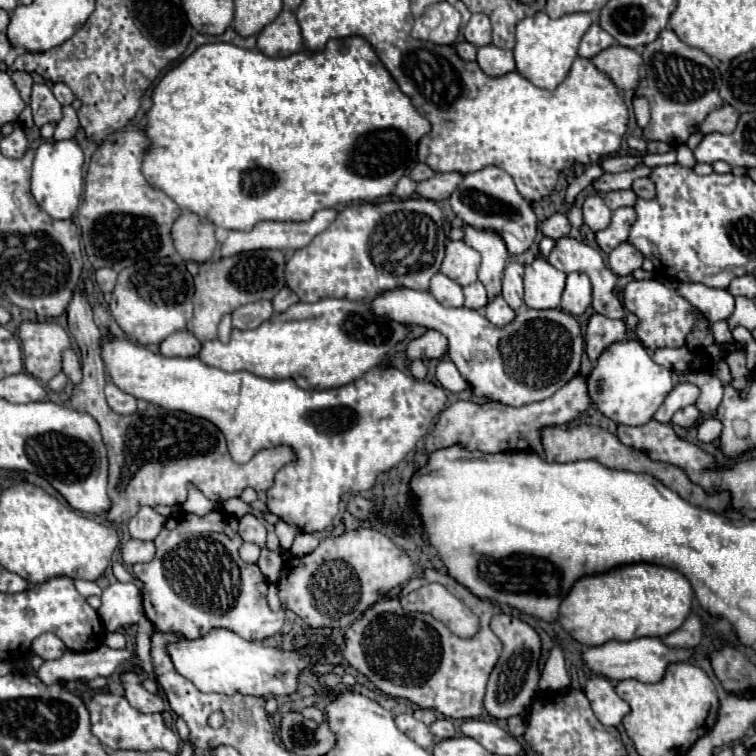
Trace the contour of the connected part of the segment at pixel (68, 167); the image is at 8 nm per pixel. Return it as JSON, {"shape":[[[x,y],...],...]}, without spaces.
{"shape":[[[44,142],[38,146],[32,166],[32,196],[56,220],[70,220],[76,214],[82,194],[82,164],[84,156],[76,142]]]}

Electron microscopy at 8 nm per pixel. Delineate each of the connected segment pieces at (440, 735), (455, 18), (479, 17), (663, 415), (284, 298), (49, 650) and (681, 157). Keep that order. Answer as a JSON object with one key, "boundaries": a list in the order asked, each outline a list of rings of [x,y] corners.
{"boundaries":[[[[438,718],[430,724],[430,732],[436,736],[436,740],[444,740],[444,738],[452,738],[456,734],[454,724],[448,718]]],[[[440,2],[436,4],[436,8],[442,14],[440,24],[436,28],[428,28],[418,18],[412,26],[412,36],[418,40],[434,42],[434,44],[454,44],[458,38],[458,30],[460,30],[460,12],[448,2]]],[[[472,14],[470,22],[464,26],[462,34],[470,44],[474,44],[478,48],[484,44],[490,44],[490,36],[492,36],[490,18],[486,14]]],[[[676,384],[672,388],[672,392],[666,396],[664,404],[654,414],[654,420],[662,422],[662,424],[670,424],[670,418],[674,416],[674,412],[694,404],[698,394],[700,394],[700,390],[694,384]]],[[[284,286],[274,298],[272,298],[272,306],[274,306],[274,312],[284,312],[286,308],[290,308],[292,304],[298,302],[298,296],[288,288]]],[[[46,632],[46,634],[40,634],[34,642],[32,642],[32,646],[30,646],[30,652],[32,654],[38,654],[40,658],[44,658],[44,660],[54,660],[54,658],[60,658],[62,654],[64,654],[64,642],[58,638],[58,636],[54,636],[54,634],[50,634],[50,632]]],[[[682,144],[678,148],[678,164],[684,166],[684,168],[694,168],[694,164],[696,164],[696,160],[692,156],[692,150],[686,144]]]]}

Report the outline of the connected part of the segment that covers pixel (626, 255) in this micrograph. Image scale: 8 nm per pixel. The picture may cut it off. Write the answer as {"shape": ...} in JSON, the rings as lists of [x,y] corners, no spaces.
{"shape":[[[624,242],[610,252],[608,266],[616,276],[628,276],[636,268],[642,266],[642,260],[644,260],[644,256],[640,256],[640,252],[636,252],[636,248],[632,248],[632,244]]]}

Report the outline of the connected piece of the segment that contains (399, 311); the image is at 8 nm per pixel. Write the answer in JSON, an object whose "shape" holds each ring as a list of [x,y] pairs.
{"shape":[[[394,288],[384,290],[370,302],[370,308],[376,316],[386,316],[400,324],[418,324],[424,328],[434,328],[448,338],[448,356],[470,384],[474,396],[484,400],[496,400],[508,406],[524,406],[530,402],[544,400],[552,396],[558,388],[568,384],[580,370],[580,360],[584,352],[584,338],[576,318],[564,310],[524,310],[518,312],[516,318],[506,326],[492,326],[478,310],[470,308],[444,308],[436,302],[428,292]]]}

